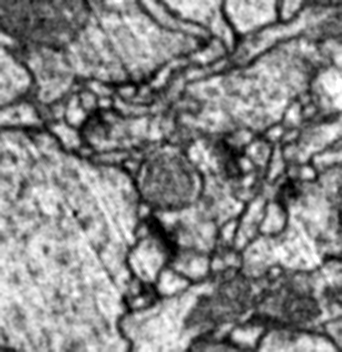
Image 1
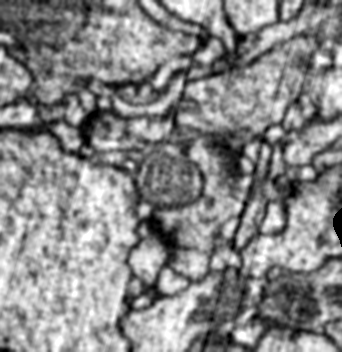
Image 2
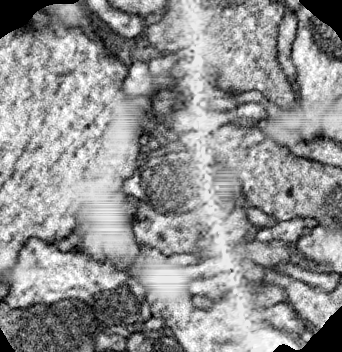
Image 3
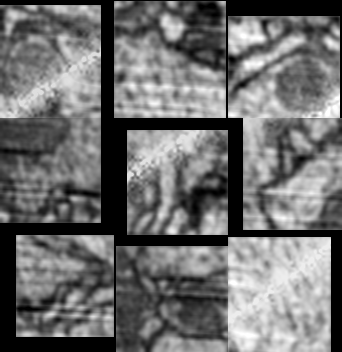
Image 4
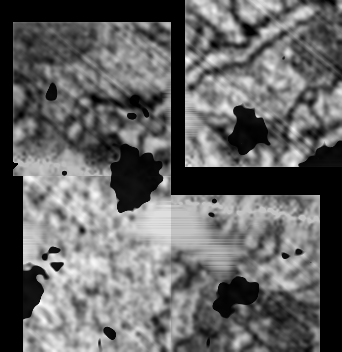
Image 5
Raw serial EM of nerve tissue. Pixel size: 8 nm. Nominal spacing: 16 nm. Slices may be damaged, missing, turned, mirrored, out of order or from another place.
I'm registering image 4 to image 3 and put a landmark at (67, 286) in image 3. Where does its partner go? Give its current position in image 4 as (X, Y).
(320, 194)

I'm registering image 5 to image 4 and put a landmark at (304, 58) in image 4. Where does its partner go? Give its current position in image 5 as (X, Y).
(320, 26)

